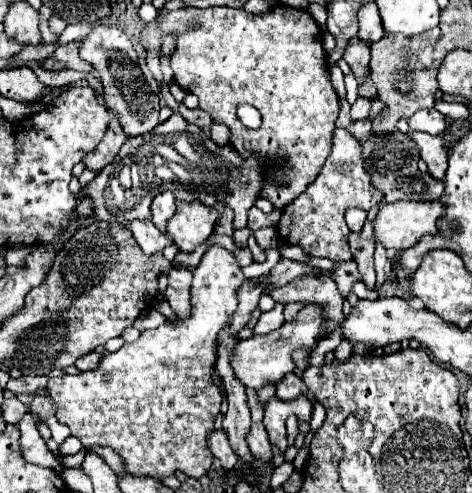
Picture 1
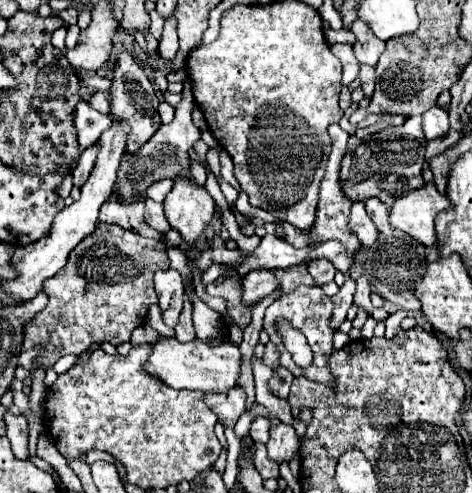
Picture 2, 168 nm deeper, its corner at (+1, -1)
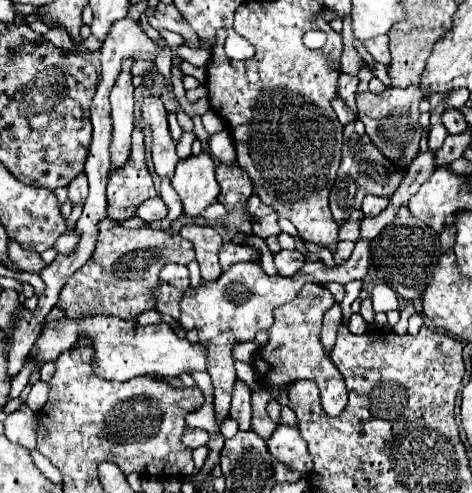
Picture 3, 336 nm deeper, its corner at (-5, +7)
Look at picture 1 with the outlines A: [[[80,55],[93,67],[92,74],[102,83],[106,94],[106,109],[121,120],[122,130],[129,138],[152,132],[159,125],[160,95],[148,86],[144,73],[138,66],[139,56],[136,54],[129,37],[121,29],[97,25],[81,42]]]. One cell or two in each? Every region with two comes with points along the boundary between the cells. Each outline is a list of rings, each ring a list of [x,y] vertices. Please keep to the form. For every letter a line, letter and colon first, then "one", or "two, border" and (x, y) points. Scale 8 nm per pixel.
A: one

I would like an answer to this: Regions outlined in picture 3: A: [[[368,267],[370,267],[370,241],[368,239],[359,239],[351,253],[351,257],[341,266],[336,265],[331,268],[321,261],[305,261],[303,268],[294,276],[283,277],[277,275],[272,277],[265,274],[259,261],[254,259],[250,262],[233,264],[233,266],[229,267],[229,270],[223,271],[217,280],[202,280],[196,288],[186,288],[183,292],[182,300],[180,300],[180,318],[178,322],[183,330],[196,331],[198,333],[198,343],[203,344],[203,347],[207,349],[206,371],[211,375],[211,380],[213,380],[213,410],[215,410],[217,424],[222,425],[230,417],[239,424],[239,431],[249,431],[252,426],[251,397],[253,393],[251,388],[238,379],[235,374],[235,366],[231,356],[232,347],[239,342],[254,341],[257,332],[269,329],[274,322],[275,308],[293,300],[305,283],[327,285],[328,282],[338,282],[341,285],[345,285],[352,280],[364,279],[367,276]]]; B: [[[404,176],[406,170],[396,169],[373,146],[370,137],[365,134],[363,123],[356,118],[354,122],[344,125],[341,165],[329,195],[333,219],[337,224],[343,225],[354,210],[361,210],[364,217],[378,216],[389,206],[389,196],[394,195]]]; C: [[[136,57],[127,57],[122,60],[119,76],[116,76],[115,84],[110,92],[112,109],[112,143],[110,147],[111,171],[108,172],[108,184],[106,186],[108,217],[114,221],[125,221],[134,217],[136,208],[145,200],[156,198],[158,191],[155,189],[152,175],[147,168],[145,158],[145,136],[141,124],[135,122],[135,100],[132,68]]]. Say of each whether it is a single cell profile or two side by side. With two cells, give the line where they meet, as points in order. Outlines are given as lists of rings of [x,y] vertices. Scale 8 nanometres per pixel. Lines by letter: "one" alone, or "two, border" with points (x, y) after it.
A: two, border (238, 379), (233, 384), (231, 392), (229, 403), (230, 416)
B: two, border (388, 196), (385, 194), (369, 193), (361, 200), (360, 209)
C: two, border (135, 122), (131, 131), (131, 141), (126, 161), (111, 168)

